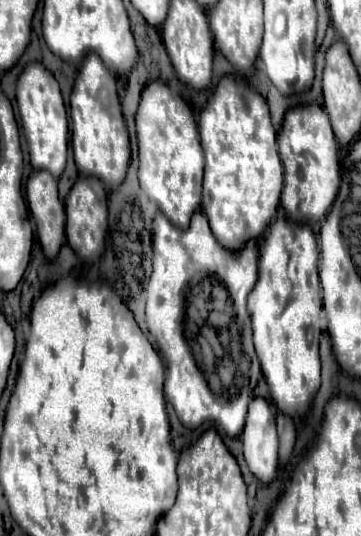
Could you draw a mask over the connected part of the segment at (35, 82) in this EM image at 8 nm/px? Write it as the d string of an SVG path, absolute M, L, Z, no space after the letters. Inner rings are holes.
M31 63L21 73L17 81L17 105L19 105L21 127L29 145L29 157L33 169L45 169L53 177L59 177L67 161L69 123L67 123L67 111L59 91L59 83L41 63Z

